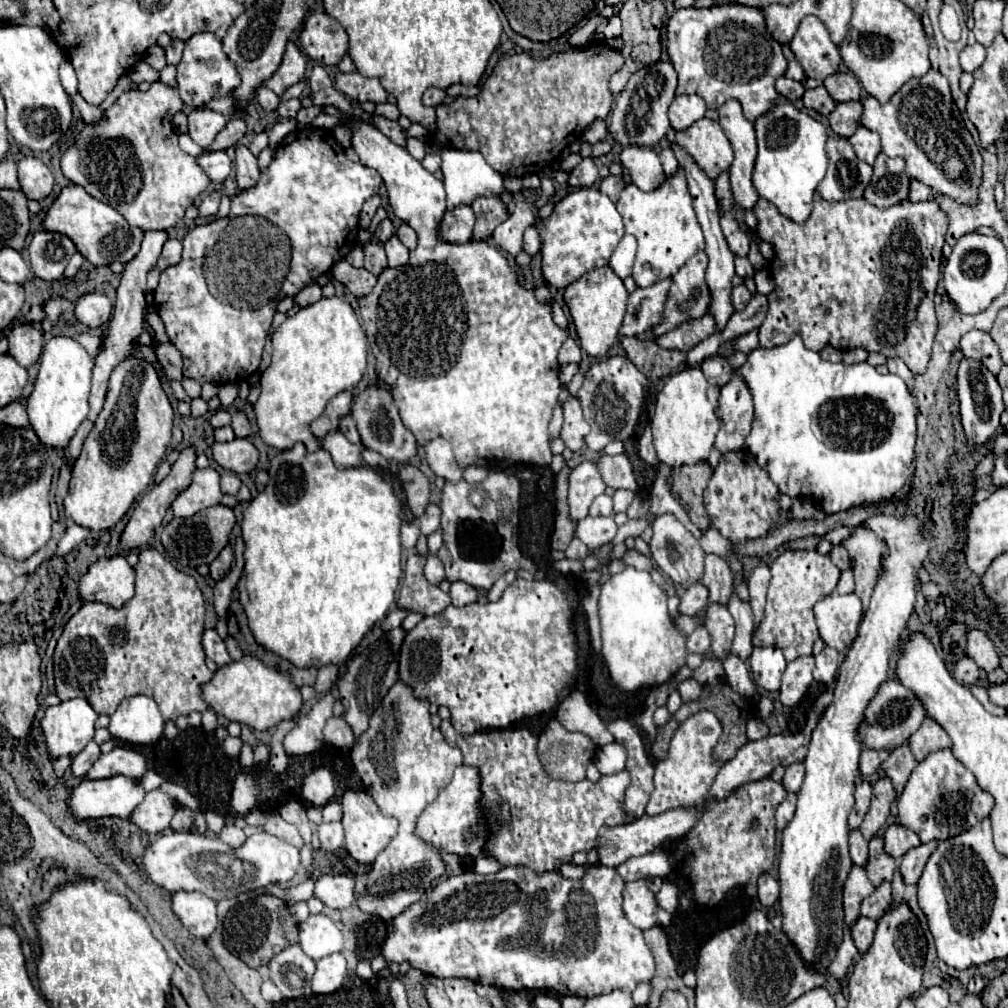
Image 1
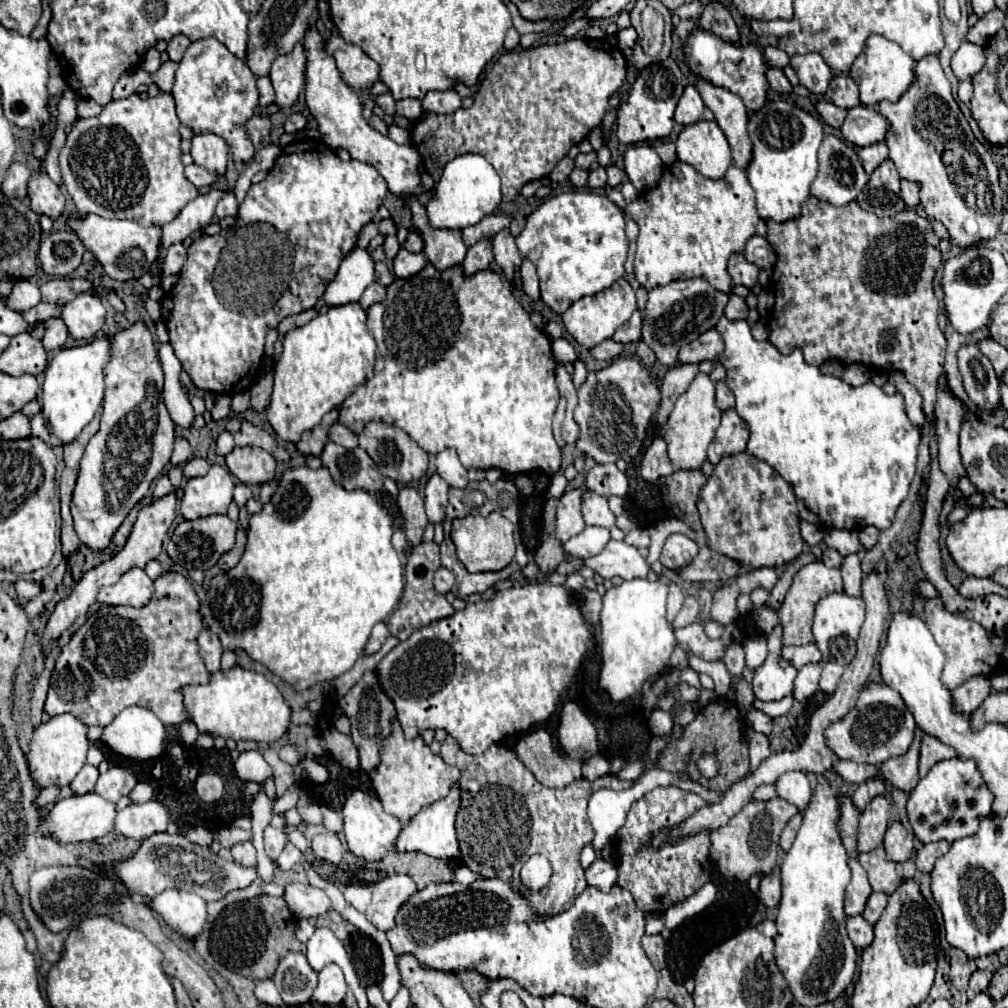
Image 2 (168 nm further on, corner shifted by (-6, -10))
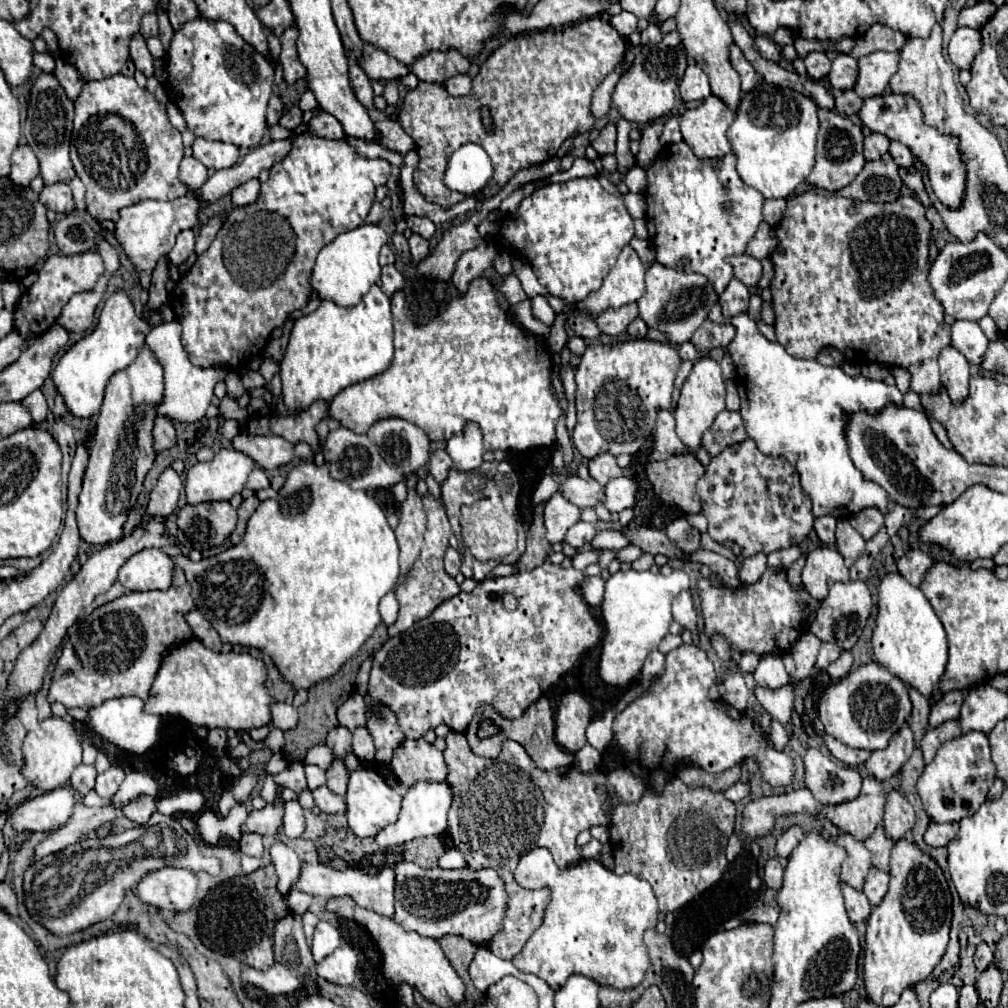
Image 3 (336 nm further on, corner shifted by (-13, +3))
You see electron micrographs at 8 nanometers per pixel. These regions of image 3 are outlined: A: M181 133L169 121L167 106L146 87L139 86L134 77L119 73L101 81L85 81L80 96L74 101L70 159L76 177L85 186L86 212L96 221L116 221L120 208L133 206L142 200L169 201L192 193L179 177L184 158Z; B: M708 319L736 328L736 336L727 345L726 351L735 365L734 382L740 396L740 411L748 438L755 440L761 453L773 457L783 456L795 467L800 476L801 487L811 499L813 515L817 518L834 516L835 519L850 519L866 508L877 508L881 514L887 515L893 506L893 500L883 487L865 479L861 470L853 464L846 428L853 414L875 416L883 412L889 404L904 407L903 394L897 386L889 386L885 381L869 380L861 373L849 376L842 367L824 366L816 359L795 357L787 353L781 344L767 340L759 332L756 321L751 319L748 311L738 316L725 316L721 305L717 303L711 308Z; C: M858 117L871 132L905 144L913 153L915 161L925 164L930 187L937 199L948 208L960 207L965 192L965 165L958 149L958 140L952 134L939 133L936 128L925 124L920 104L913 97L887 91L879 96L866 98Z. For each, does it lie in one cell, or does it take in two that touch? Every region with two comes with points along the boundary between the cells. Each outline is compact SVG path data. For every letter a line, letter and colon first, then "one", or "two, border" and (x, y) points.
A: one
B: one
C: one

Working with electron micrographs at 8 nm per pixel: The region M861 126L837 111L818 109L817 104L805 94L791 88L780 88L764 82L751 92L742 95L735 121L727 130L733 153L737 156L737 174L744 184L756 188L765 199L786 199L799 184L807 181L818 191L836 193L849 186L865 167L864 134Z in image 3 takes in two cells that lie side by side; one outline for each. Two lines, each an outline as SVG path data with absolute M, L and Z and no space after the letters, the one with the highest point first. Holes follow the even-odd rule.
M763 81L742 95L735 121L727 130L732 154L737 156L737 174L765 199L786 199L806 181L816 163L819 129L818 107L811 98Z
M818 109L818 118L820 129L817 136L816 163L806 181L818 191L836 193L849 186L865 167L864 134L861 126L853 124L849 117L838 114L834 109Z

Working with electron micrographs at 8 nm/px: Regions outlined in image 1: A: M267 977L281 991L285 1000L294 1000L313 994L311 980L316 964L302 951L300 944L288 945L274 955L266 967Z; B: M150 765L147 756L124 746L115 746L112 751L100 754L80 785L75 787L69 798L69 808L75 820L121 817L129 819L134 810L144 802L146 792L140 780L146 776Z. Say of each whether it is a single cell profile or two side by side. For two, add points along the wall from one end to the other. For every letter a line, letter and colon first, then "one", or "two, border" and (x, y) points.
A: one
B: two, border (86, 778), (98, 779), (123, 774), (139, 780)

